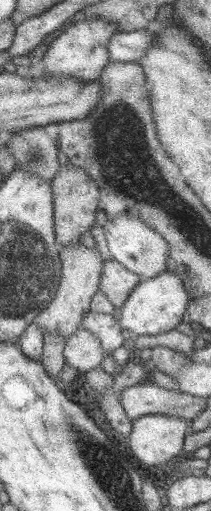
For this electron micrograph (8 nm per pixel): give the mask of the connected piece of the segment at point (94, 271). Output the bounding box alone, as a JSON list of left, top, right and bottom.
[36,244,104,339]

